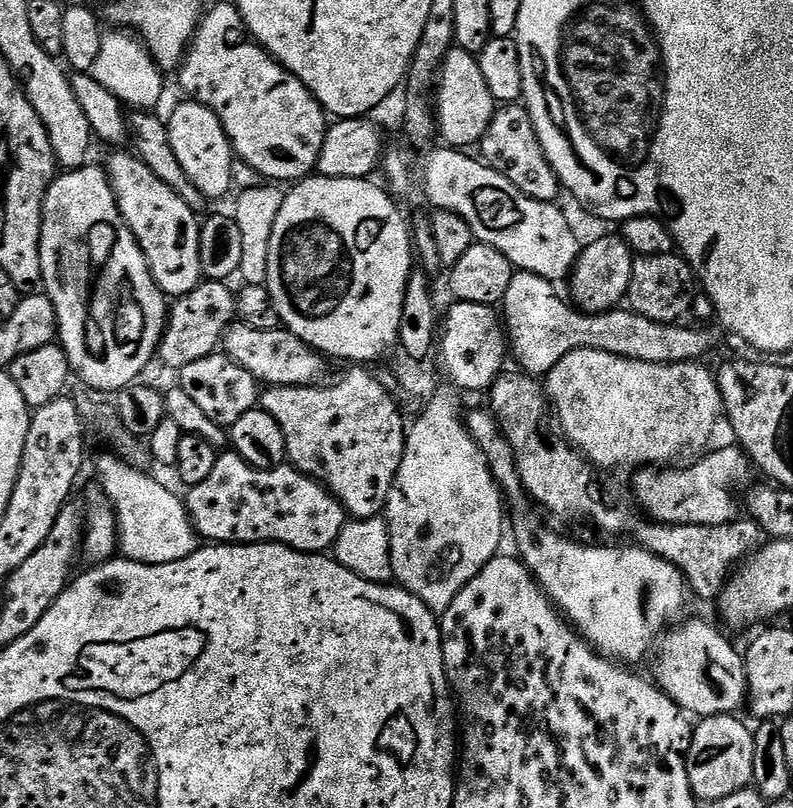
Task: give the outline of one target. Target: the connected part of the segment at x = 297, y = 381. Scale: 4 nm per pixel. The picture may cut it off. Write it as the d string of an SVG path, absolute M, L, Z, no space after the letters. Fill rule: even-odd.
M239 322L233 323L224 333L222 352L261 385L274 388L307 388L315 385L326 363L321 353L283 326L274 330L254 330Z

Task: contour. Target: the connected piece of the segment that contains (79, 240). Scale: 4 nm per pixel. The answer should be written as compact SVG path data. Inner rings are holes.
M85 166L83 168L73 168L57 175L48 193L44 196L44 209L42 210L42 222L40 223L40 261L42 262L42 281L43 291L50 298L50 302L56 311L56 331L58 333L58 343L64 349L68 359L68 367L74 373L83 387L91 390L93 393L109 392L115 394L121 388L128 387L129 384L137 383L141 379L140 371L147 366L157 355L160 347L160 340L164 337L164 326L168 323L168 313L170 311L169 301L166 299L163 290L161 290L148 269L146 258L134 238L134 234L128 228L128 224L122 218L122 214L116 208L116 199L112 193L112 184L108 180L107 171L103 167L92 168Z

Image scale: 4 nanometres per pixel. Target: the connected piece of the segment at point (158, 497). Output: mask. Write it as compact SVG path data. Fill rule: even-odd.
M115 454L100 456L96 460L96 472L104 487L107 503L116 514L118 548L123 559L139 564L165 564L186 558L198 547L196 527L188 516L185 501L180 500L164 484L152 476L139 472L129 461Z

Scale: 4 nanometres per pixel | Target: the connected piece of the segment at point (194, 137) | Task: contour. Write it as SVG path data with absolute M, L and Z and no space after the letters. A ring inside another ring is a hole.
M188 98L183 101L172 112L172 117L167 117L166 123L170 134L170 146L174 146L174 154L178 157L178 162L182 162L182 170L198 186L200 193L208 197L209 201L216 202L219 196L224 196L228 191L233 191L234 185L231 178L231 164L234 159L232 142L224 133L224 127L220 119L205 104L196 103L195 99Z

